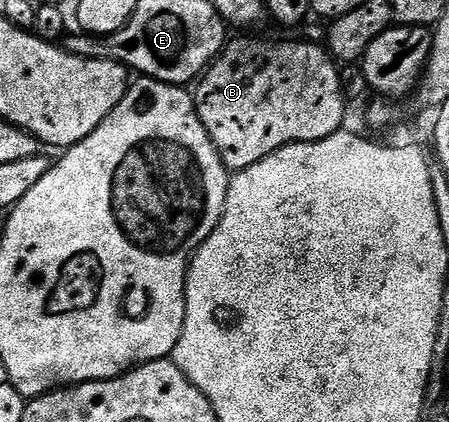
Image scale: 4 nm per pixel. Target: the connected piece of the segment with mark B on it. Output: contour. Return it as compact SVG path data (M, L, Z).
M236 38L227 43L224 49L212 59L207 70L194 86L194 101L196 111L202 120L202 128L210 136L218 156L224 161L224 167L229 172L239 172L258 164L266 156L270 156L275 150L280 150L283 146L289 146L291 142L317 142L323 138L329 138L336 134L345 125L344 122L344 85L340 82L341 71L338 69L337 59L323 45L315 46L312 42L267 42L264 38Z

